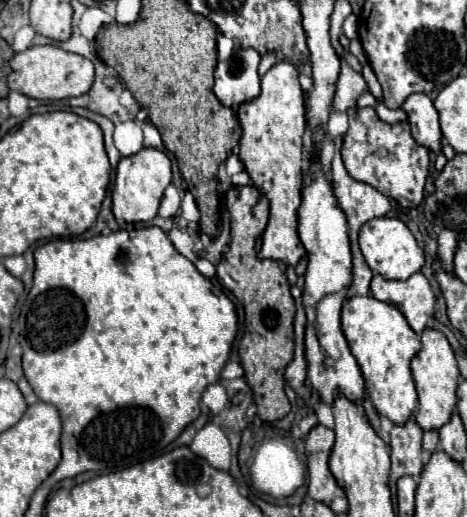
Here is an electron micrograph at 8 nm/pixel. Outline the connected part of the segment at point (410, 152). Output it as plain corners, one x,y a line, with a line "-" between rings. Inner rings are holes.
355,108
347,116
349,130
341,150
347,172
355,180
367,182
387,198
393,198
403,208
417,208
423,202
423,186
429,174
429,150
413,140
407,122
385,124
373,108

